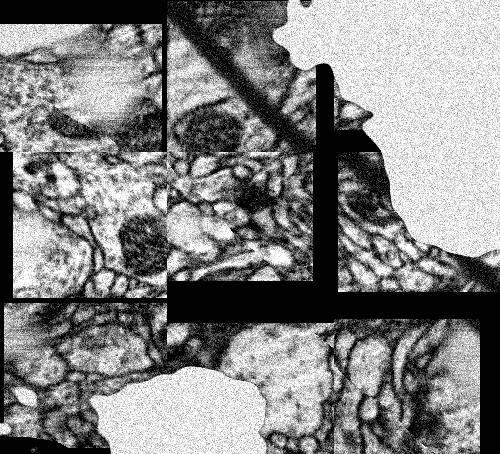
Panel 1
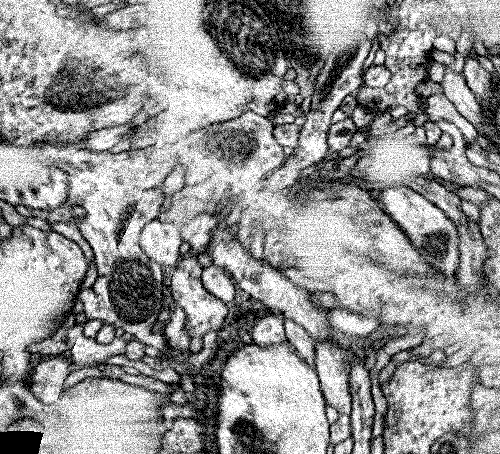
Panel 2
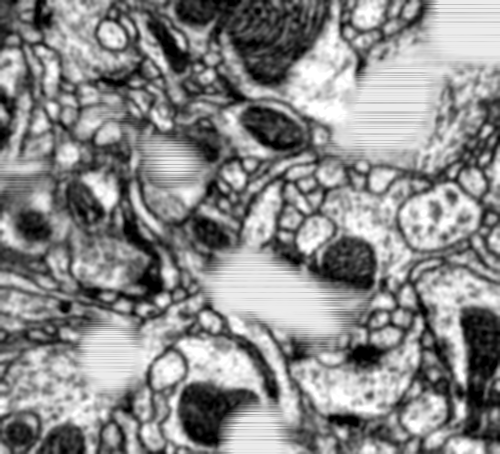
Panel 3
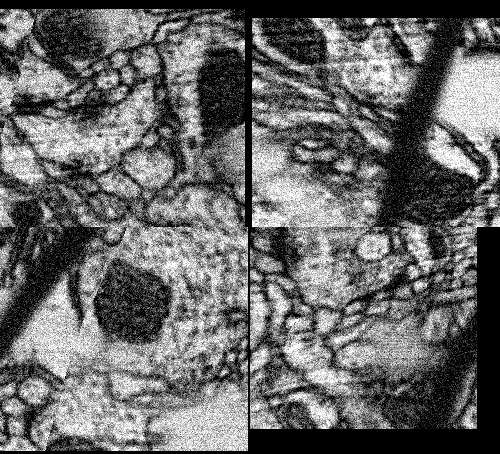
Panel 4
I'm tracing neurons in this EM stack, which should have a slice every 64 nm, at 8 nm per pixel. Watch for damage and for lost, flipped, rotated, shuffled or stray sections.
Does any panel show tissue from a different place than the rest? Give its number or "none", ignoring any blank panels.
none

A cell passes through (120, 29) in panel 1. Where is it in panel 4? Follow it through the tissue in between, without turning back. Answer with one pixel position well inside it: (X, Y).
(116, 230)

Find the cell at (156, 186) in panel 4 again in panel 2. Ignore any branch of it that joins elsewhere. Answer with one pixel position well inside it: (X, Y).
(52, 380)

